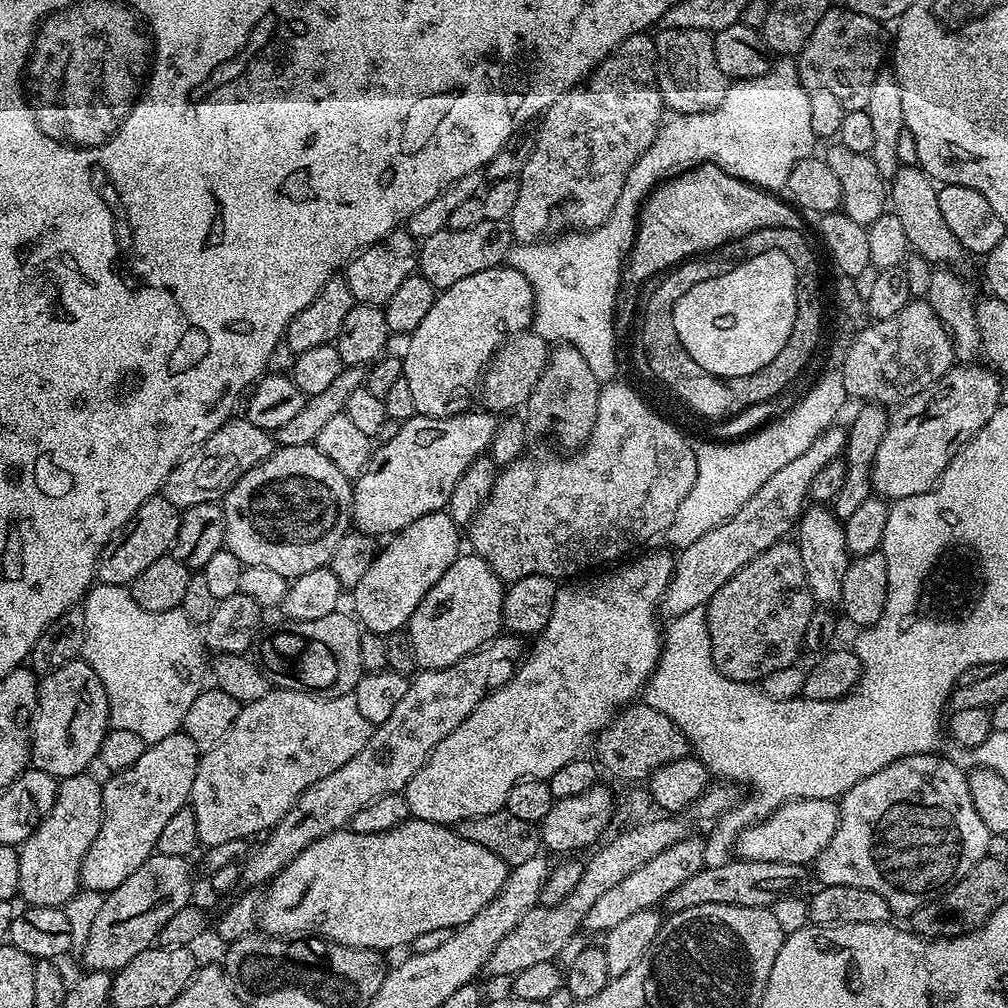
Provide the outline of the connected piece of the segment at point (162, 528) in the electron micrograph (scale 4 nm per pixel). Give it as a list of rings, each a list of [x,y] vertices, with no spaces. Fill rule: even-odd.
[[[162,494],[151,496],[146,502],[142,502],[142,506],[138,506],[138,510],[122,525],[116,535],[108,539],[108,545],[100,551],[95,579],[102,584],[131,585],[132,580],[138,578],[138,574],[142,574],[142,570],[146,570],[146,566],[152,565],[153,562],[158,562],[158,558],[167,556],[173,551],[178,538],[181,515],[181,509],[175,508],[170,502],[166,502],[166,498]]]

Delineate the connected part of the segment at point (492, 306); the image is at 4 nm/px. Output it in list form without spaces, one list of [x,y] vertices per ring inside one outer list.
[[[511,266],[470,274],[470,278],[462,278],[462,282],[454,282],[454,286],[443,289],[437,295],[434,306],[430,306],[426,318],[422,318],[422,323],[407,337],[408,349],[402,352],[403,376],[410,386],[417,413],[421,416],[458,416],[465,411],[469,407],[468,395],[471,394],[472,387],[481,383],[484,369],[496,355],[500,345],[521,329],[531,329],[534,313],[534,290],[519,270]]]

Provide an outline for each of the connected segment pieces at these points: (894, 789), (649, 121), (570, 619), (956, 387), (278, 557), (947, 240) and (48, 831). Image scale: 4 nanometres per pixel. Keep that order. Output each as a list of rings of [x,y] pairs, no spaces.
[[[923,752],[904,756],[878,770],[878,774],[862,778],[862,782],[850,786],[850,790],[839,797],[838,830],[834,830],[830,846],[814,861],[814,876],[820,879],[821,885],[862,886],[874,890],[874,894],[886,898],[886,906],[890,906],[893,914],[908,918],[966,875],[970,866],[989,855],[990,833],[986,822],[978,818],[978,810],[974,810],[968,772],[959,769],[947,755],[940,755]]]
[[[639,32],[623,40],[601,64],[597,64],[588,73],[583,82],[566,90],[566,94],[562,94],[562,98],[558,98],[558,102],[554,102],[542,113],[542,119],[539,121],[540,129],[535,129],[534,132],[536,149],[532,151],[526,166],[519,174],[518,202],[510,209],[512,235],[519,243],[538,244],[549,238],[559,237],[561,233],[571,228],[576,230],[597,228],[606,222],[606,218],[610,218],[610,210],[614,210],[614,202],[618,202],[618,194],[622,194],[622,186],[626,186],[626,174],[630,174],[634,162],[638,162],[638,158],[642,158],[642,154],[646,154],[646,150],[650,150],[650,142],[654,142],[654,138],[660,133],[660,125],[666,116],[666,107],[662,94],[659,93],[659,82],[656,80],[657,69],[656,41],[648,32]]]
[[[648,552],[645,556],[638,557],[637,560],[631,560],[624,562],[629,562],[629,564],[621,563],[619,566],[612,566],[607,570],[601,571],[599,574],[596,574],[601,574],[601,576],[596,576],[593,580],[584,580],[581,584],[568,582],[565,583],[568,584],[565,588],[564,585],[557,587],[556,597],[554,598],[554,610],[550,610],[550,622],[546,622],[543,630],[531,641],[531,644],[533,643],[532,649],[529,652],[527,649],[526,659],[523,663],[517,667],[512,677],[501,688],[493,690],[468,715],[466,722],[462,722],[462,726],[458,726],[458,730],[454,730],[454,734],[446,734],[446,738],[442,738],[442,742],[438,742],[438,746],[434,746],[434,750],[426,758],[426,762],[418,770],[418,774],[414,774],[414,778],[410,778],[410,782],[402,795],[408,799],[408,811],[415,819],[454,826],[466,818],[474,818],[482,814],[494,814],[501,811],[506,798],[510,794],[510,786],[514,786],[519,780],[547,780],[550,774],[554,774],[554,770],[566,766],[566,762],[575,760],[581,755],[580,747],[587,742],[588,736],[590,740],[601,730],[608,727],[616,719],[616,714],[621,708],[633,703],[643,693],[644,686],[652,676],[652,671],[656,669],[656,663],[660,657],[662,624],[658,619],[658,609],[662,594],[672,577],[674,556],[673,553],[671,556],[668,552]]]
[[[972,362],[967,366],[953,366],[946,375],[938,378],[938,382],[926,386],[926,390],[914,394],[914,398],[899,405],[891,413],[886,438],[882,438],[882,446],[878,446],[878,454],[872,467],[872,487],[875,495],[895,502],[929,492],[954,458],[954,454],[965,448],[970,438],[974,438],[974,434],[978,434],[978,430],[982,430],[982,426],[990,422],[990,418],[1002,404],[1000,400],[1002,381],[991,367],[979,368],[978,365],[979,363]]]
[[[315,444],[277,447],[224,493],[222,507],[226,518],[225,545],[245,566],[267,566],[277,574],[295,578],[325,567],[334,554],[334,546],[350,531],[352,484]]]
[[[902,166],[894,174],[894,178],[890,182],[890,211],[896,215],[898,222],[902,222],[902,230],[906,230],[909,249],[923,260],[927,260],[929,264],[933,266],[956,266],[960,256],[965,255],[964,247],[956,241],[954,234],[950,234],[950,226],[946,226],[945,220],[942,219],[942,210],[938,210],[937,185],[932,177],[925,174],[923,168]]]
[[[86,772],[65,776],[56,785],[50,814],[18,848],[18,893],[25,905],[34,908],[63,908],[64,903],[81,891],[80,867],[86,850],[94,846],[104,821],[104,790]]]

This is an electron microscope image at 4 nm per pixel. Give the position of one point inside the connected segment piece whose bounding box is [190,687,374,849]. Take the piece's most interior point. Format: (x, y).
(280, 744)

